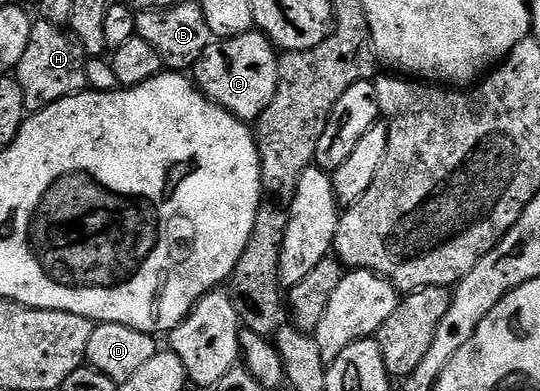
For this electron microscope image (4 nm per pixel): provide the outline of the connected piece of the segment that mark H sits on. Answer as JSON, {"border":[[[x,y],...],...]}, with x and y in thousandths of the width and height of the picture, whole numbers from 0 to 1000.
{"border":[[[65,49],[57,66],[52,123],[30,176],[30,199],[44,230],[44,271],[50,289],[72,286],[96,271],[96,261],[111,261],[144,235],[161,233],[161,151],[156,118],[148,118],[135,82],[113,61]]]}

